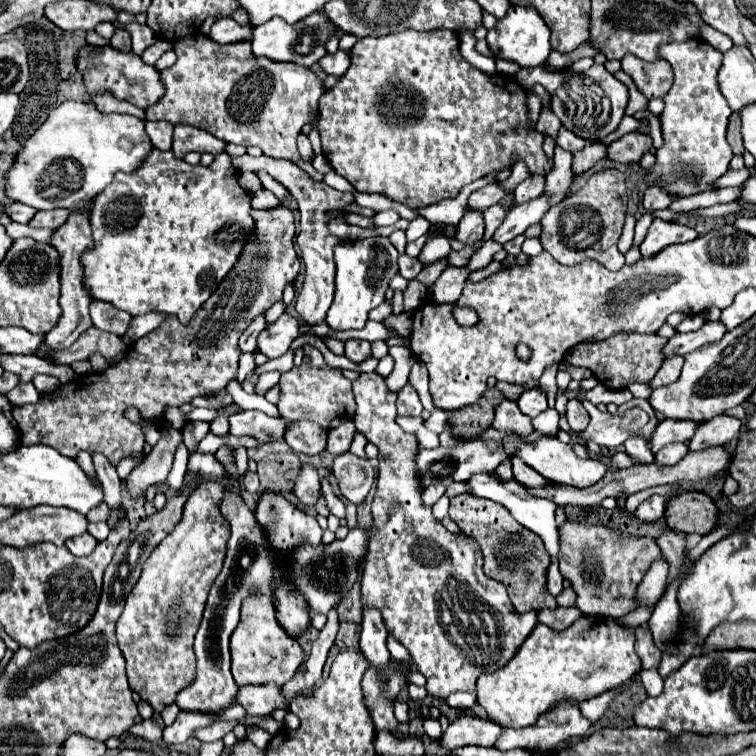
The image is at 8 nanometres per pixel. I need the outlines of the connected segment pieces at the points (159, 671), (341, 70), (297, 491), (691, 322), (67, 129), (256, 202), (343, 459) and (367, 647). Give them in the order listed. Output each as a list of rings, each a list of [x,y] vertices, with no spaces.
[[[209,480],[189,496],[183,518],[175,530],[153,550],[143,564],[143,574],[127,596],[117,622],[117,642],[125,658],[131,690],[155,712],[175,702],[175,696],[195,680],[193,638],[199,628],[207,594],[219,576],[227,552],[227,520],[219,512],[223,484]]]
[[[337,50],[335,54],[327,54],[327,56],[323,56],[323,60],[319,60],[319,66],[327,74],[333,74],[333,76],[343,76],[347,72],[349,64],[351,64],[349,52],[345,52],[345,50]]]
[[[303,464],[301,470],[299,470],[299,476],[295,480],[293,494],[297,496],[297,500],[303,506],[313,508],[315,502],[317,502],[319,490],[321,490],[321,484],[319,484],[319,474],[317,474],[315,466],[313,464]]]
[[[687,316],[681,324],[675,326],[677,332],[691,332],[691,330],[697,330],[699,326],[703,326],[705,318],[703,316]]]
[[[65,102],[49,112],[47,120],[17,152],[15,164],[5,174],[5,194],[13,202],[21,202],[43,212],[55,208],[83,208],[95,194],[103,192],[103,188],[113,182],[115,172],[133,172],[151,150],[153,144],[145,132],[143,120],[123,114],[101,114],[91,102]]]
[[[259,190],[259,192],[251,194],[251,202],[253,202],[253,208],[259,208],[259,210],[275,208],[275,206],[281,204],[281,200],[277,200],[275,194],[269,192],[269,190]]]
[[[351,452],[339,454],[333,460],[333,474],[343,498],[347,498],[355,506],[365,502],[375,480],[375,470],[369,460],[363,460]]]
[[[365,608],[363,620],[361,620],[361,650],[365,658],[371,662],[371,666],[383,670],[391,658],[385,640],[387,640],[387,628],[379,616],[377,608]]]

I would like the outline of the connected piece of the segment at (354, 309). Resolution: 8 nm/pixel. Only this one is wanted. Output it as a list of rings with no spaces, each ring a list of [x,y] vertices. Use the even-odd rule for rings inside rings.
[[[365,238],[357,240],[355,244],[339,244],[335,248],[335,264],[337,264],[337,278],[335,278],[335,298],[331,308],[327,310],[327,326],[331,330],[359,330],[367,322],[369,310],[377,308],[385,302],[385,292],[389,288],[391,278],[399,272],[397,268],[397,248],[389,242],[389,238]]]

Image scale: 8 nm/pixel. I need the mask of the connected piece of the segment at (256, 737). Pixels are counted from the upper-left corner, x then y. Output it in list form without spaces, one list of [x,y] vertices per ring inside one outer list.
[[[247,728],[247,740],[251,740],[251,742],[253,742],[257,748],[261,748],[261,750],[267,748],[267,744],[269,744],[271,738],[273,738],[273,736],[271,736],[269,732],[261,730],[261,728]]]

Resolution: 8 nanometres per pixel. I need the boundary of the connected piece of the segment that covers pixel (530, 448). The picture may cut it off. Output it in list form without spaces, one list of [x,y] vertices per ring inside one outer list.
[[[543,436],[535,444],[519,444],[517,456],[523,462],[527,462],[533,470],[537,470],[543,478],[547,478],[549,482],[561,482],[561,484],[569,484],[569,486],[575,486],[575,488],[587,488],[587,486],[599,482],[607,472],[605,464],[591,460],[591,458],[575,456],[571,444],[563,444],[553,436]]]

